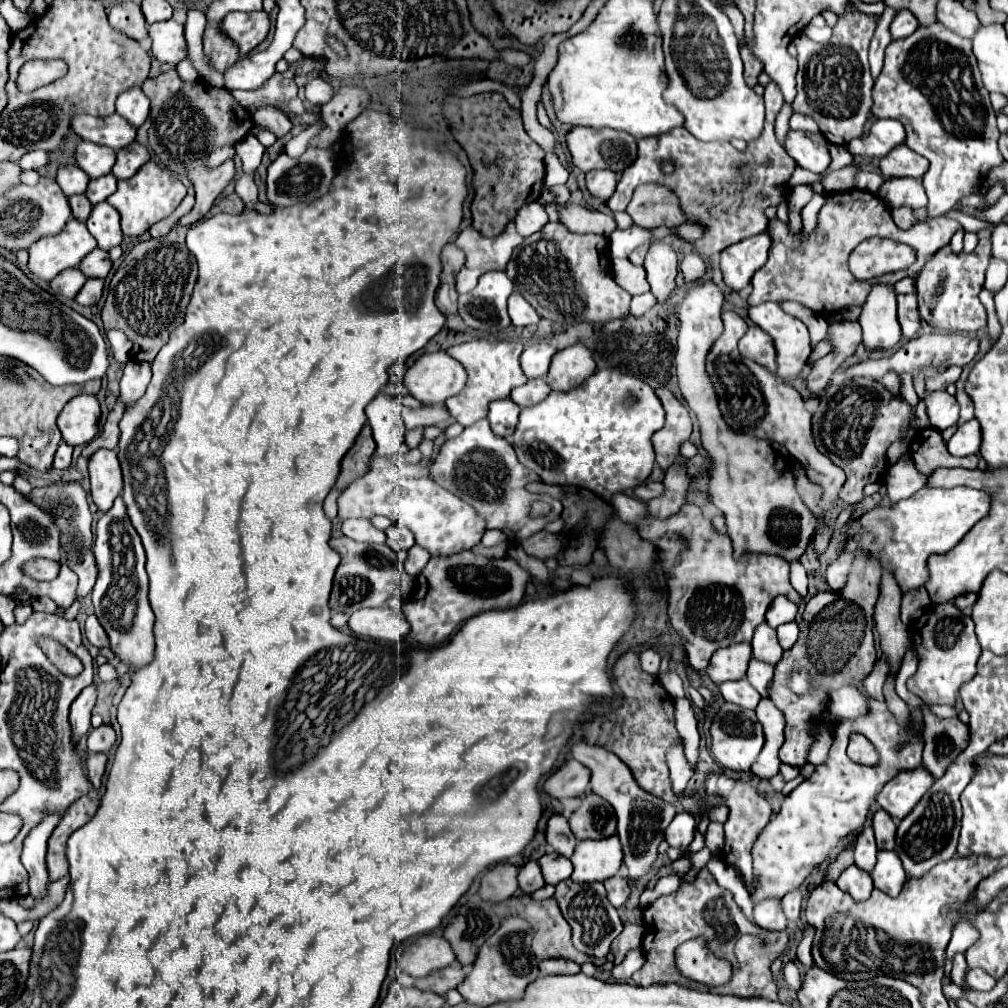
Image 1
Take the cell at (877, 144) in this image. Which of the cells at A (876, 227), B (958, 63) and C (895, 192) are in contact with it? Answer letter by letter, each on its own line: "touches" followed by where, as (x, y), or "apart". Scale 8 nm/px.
A: apart
B: touches (897, 121)
C: apart

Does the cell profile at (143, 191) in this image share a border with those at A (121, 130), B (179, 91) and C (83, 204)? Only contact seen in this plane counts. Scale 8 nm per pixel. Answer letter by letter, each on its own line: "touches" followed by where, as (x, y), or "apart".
A: apart
B: touches (165, 166)
C: apart

